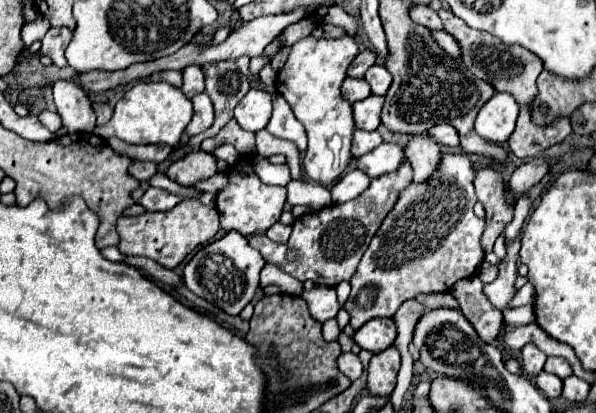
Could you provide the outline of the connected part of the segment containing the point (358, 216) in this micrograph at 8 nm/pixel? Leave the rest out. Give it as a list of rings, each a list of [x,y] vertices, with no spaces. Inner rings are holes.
[[[403,161],[397,171],[371,179],[369,187],[357,199],[347,201],[343,205],[329,205],[319,211],[309,211],[297,217],[287,243],[273,243],[267,235],[253,235],[249,243],[263,255],[265,261],[273,263],[291,277],[299,281],[311,279],[315,285],[335,287],[341,281],[349,281],[353,277],[369,241],[385,219],[385,213],[389,213],[393,201],[397,201],[397,193],[401,193],[401,189],[405,189],[409,181],[413,181],[413,171],[409,161]],[[289,249],[297,251],[295,261],[287,259]]]

